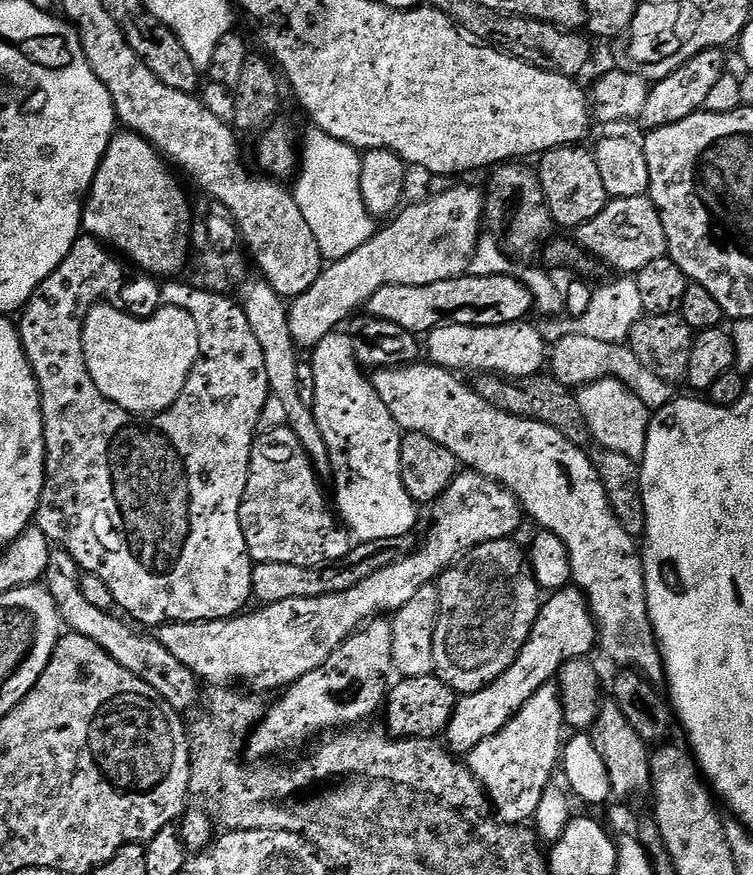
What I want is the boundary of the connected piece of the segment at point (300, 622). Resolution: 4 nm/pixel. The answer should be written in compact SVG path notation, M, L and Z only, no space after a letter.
M475 470L457 471L432 510L436 525L429 530L424 544L422 540L409 556L386 566L386 570L378 570L378 574L370 574L366 582L358 582L358 586L342 594L288 598L227 620L162 624L155 629L156 641L189 668L193 677L200 679L201 676L209 680L209 685L236 686L241 680L244 684L253 684L257 688L253 689L260 694L291 687L324 665L353 632L381 614L391 614L406 606L422 586L439 581L446 569L455 568L472 549L486 542L515 537L522 517L516 495L497 480Z

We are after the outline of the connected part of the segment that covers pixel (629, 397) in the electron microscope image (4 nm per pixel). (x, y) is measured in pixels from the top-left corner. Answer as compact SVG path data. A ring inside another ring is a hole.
M595 380L576 392L576 401L588 424L588 431L593 441L602 448L609 448L629 456L631 460L640 462L644 459L650 410L621 380Z

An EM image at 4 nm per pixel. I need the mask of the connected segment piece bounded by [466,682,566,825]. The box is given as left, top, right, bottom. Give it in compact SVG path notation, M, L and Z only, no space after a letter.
M555 683L543 684L518 710L518 714L494 738L478 742L466 756L468 769L484 785L492 807L505 824L523 825L535 817L542 794L553 783L552 771L557 771L562 760L562 745L565 743L566 725L560 705L560 694Z

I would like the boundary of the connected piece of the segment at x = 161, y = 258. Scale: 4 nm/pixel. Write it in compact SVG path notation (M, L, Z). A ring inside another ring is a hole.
M127 130L113 135L82 208L83 231L115 250L125 261L133 260L144 271L141 273L149 277L178 275L188 260L188 248L184 245L184 232L180 229L180 219L184 216L184 188L176 181L175 175L177 173L160 149L155 148L145 136Z

